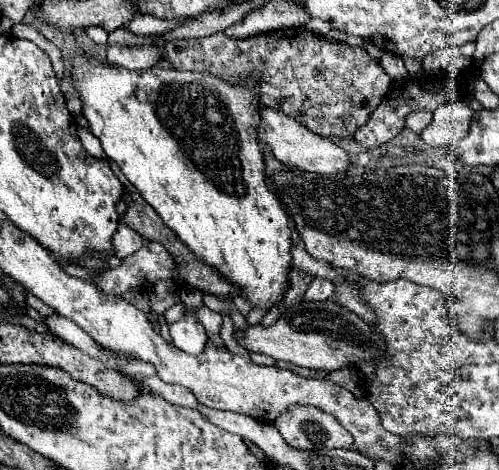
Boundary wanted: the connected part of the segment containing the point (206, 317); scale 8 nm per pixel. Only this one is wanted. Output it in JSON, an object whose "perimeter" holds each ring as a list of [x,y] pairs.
{"perimeter":[[[202,306],[195,312],[195,316],[204,326],[207,337],[214,345],[219,348],[224,347],[224,341],[220,337],[220,328],[222,325],[221,315],[206,306]]]}

